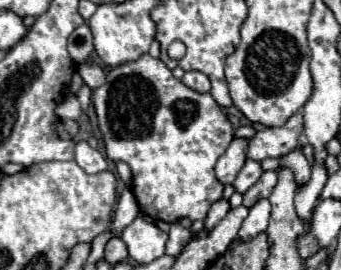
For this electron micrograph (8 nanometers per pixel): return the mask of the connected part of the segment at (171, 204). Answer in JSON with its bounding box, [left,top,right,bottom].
[91,53,233,223]

